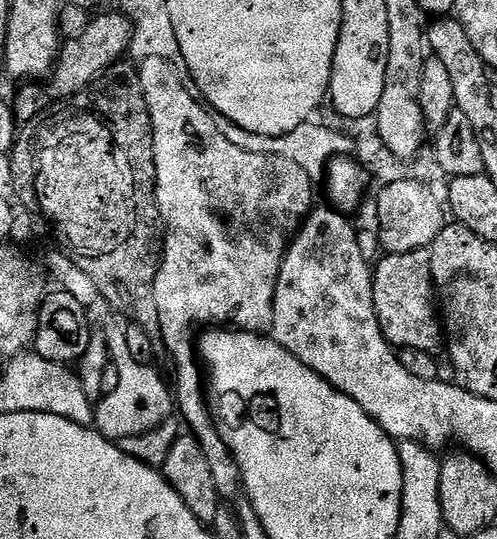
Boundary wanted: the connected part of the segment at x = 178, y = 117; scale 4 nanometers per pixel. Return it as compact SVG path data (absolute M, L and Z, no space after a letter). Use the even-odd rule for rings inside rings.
M145 58L139 63L138 73L152 121L156 203L166 227L158 276L154 280L154 304L158 304L160 325L158 338L159 341L164 341L164 350L172 365L170 389L174 395L175 409L188 421L188 426L192 429L189 430L191 437L202 444L202 452L206 452L206 460L210 460L214 488L218 488L221 499L236 500L242 494L240 469L206 397L206 382L198 361L198 346L194 341L196 325L212 321L208 323L223 324L228 328L247 330L254 334L271 331L276 287L281 285L280 270L286 264L286 251L290 246L288 237L299 231L304 219L314 209L314 179L306 176L306 172L302 172L302 168L298 168L294 160L286 160L286 156L259 154L238 148L238 144L230 144L230 140L222 136L213 111L189 89L183 77L180 79L176 75L179 74L177 67L171 66L166 60ZM224 218L233 218L236 222L224 222Z

